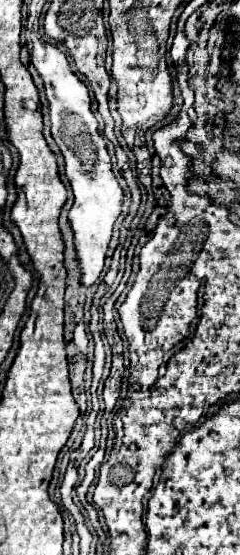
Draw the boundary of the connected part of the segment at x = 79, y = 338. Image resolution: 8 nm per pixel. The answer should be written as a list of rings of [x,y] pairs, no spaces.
[[[79,322],[79,324],[75,326],[73,342],[75,342],[75,346],[79,348],[79,352],[87,354],[87,334],[85,334],[85,324],[83,324],[83,322]]]

